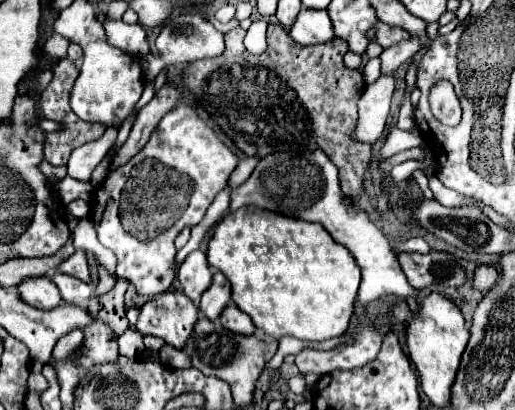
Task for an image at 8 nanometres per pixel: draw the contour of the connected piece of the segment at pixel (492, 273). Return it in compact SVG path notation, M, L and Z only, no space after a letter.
M479 265L473 273L473 289L479 293L487 293L499 279L499 273L493 265Z

